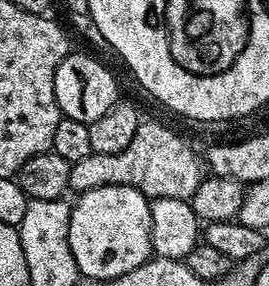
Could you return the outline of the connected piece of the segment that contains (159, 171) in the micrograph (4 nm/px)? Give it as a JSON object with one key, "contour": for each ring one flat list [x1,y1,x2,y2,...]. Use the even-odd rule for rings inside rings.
{"contour":[[143,121,135,129,135,137,127,149,119,153,93,153,83,157,83,161,75,161,69,174,69,191,84,193,107,185,127,185,142,191,150,201,165,197,190,200,206,174,202,156,200,159,193,152,192,145,183,136,161,123]]}

